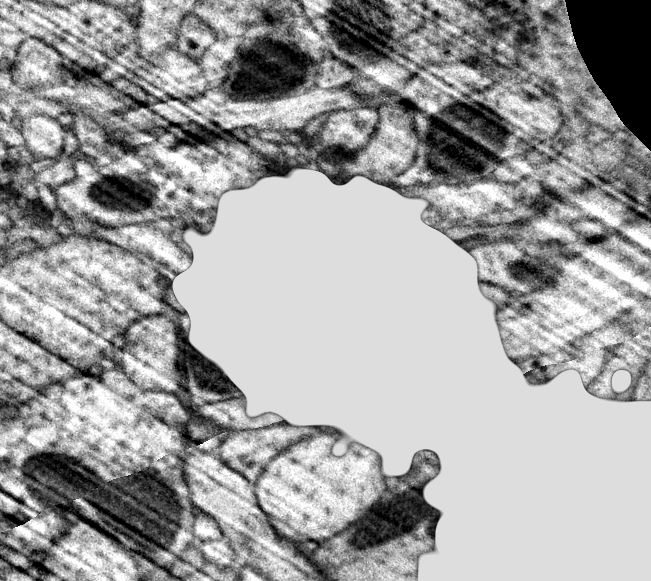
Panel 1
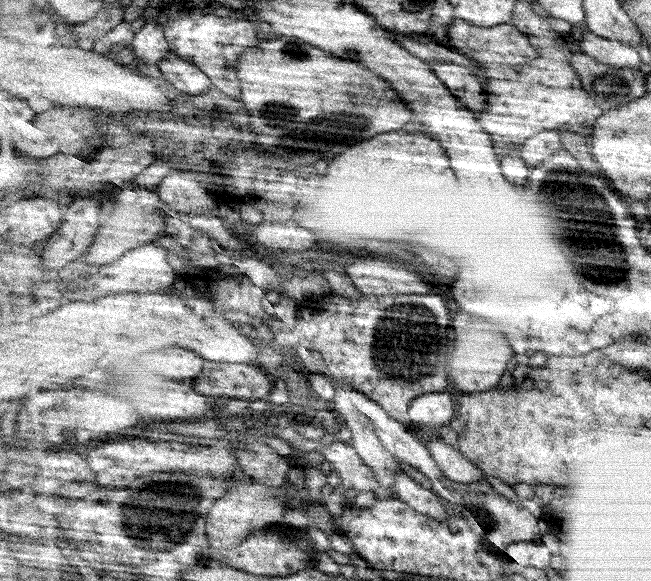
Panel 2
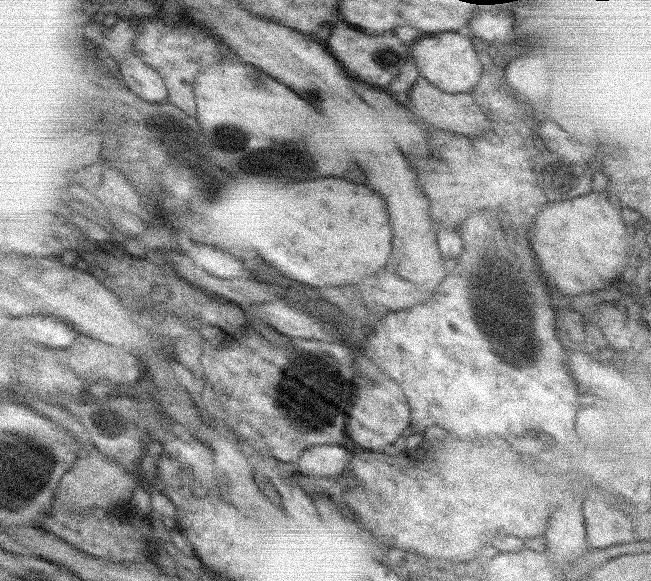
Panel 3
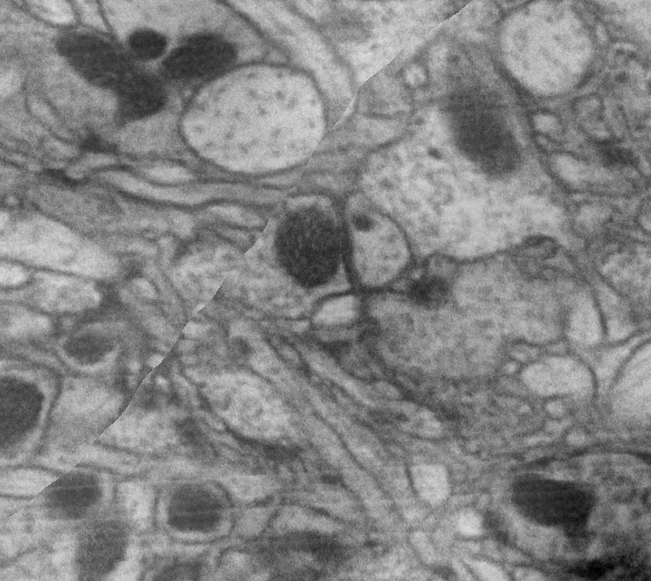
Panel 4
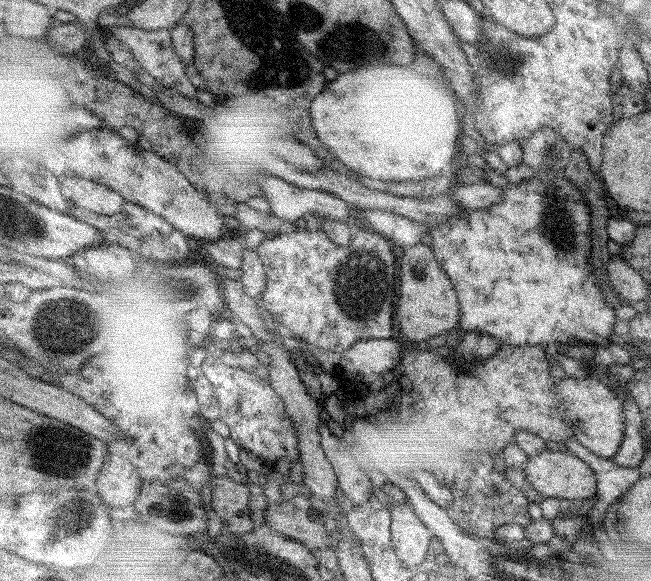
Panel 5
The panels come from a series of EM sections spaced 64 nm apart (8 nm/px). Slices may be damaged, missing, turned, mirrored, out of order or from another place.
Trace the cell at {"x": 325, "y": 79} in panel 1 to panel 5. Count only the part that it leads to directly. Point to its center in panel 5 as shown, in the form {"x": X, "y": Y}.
{"x": 118, "y": 485}

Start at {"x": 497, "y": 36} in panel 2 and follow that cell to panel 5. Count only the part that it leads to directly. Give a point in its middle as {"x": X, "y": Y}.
{"x": 529, "y": 16}

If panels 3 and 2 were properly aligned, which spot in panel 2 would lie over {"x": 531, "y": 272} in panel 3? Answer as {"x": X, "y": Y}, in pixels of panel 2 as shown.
{"x": 601, "y": 185}

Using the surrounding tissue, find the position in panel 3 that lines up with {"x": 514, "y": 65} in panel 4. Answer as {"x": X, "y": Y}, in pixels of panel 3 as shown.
{"x": 549, "y": 257}

